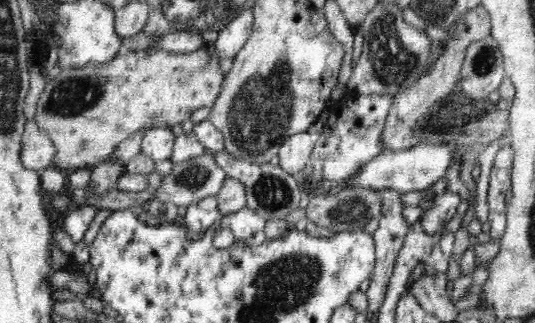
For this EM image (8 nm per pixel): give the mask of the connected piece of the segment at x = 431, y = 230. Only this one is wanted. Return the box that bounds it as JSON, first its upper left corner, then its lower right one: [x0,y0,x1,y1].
[419,193,460,237]

